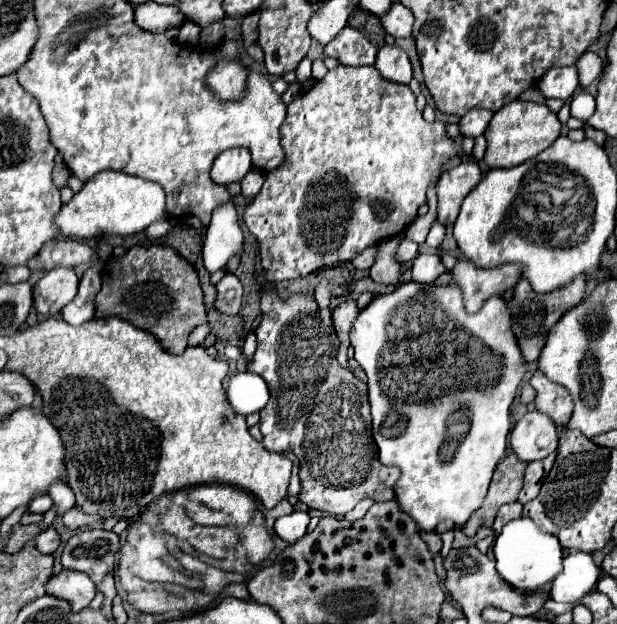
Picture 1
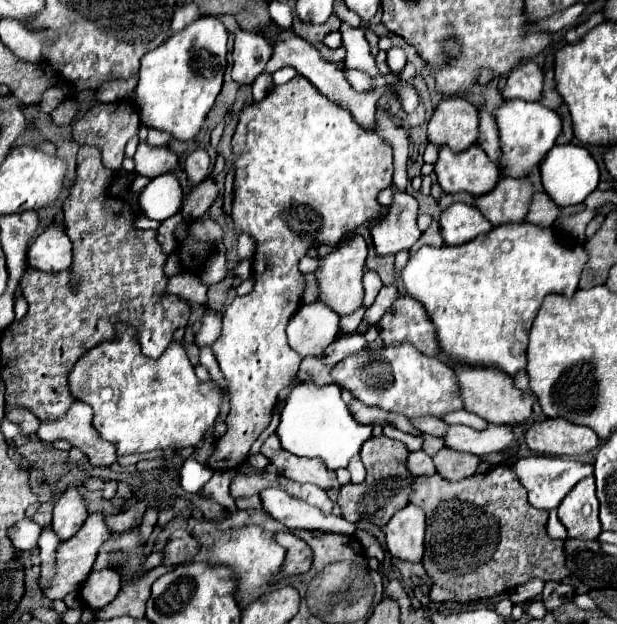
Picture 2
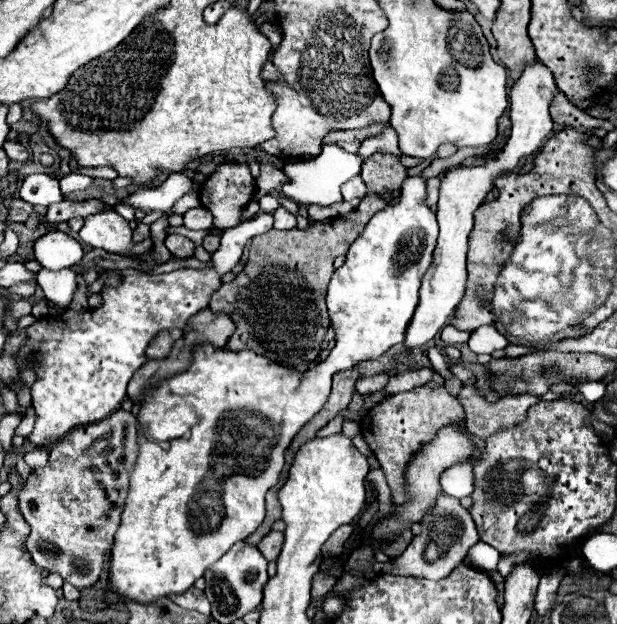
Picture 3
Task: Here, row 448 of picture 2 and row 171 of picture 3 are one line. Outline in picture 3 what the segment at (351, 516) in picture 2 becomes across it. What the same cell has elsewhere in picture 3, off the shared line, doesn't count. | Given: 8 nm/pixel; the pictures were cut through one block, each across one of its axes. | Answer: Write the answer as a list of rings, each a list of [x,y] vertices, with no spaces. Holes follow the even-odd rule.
[[[376,152],[362,164],[362,178],[366,184],[366,196],[362,202],[348,214],[338,216],[330,222],[314,222],[306,230],[292,228],[292,230],[270,230],[258,238],[252,240],[250,256],[242,272],[236,274],[236,278],[228,284],[222,284],[210,298],[210,310],[224,312],[236,322],[236,332],[228,340],[230,350],[244,350],[250,348],[262,356],[268,356],[280,364],[286,366],[298,366],[298,364],[310,364],[320,354],[320,346],[324,342],[326,330],[330,326],[330,318],[326,312],[326,286],[334,274],[334,260],[348,252],[350,244],[358,238],[358,234],[364,230],[366,222],[382,208],[388,206],[392,198],[384,198],[384,194],[390,194],[394,190],[400,190],[402,180],[408,176],[408,168],[400,162],[402,156]]]

